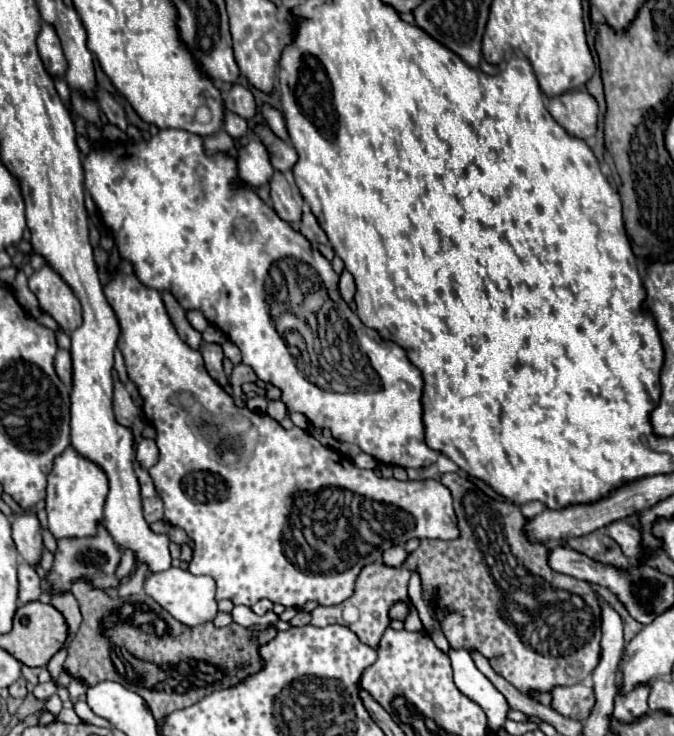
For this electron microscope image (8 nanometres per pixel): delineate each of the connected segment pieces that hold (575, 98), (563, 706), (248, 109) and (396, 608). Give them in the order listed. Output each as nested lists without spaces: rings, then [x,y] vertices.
[[[573,91],[547,99],[551,117],[571,135],[579,139],[593,137],[597,131],[597,103],[587,91]]]
[[[585,685],[553,687],[549,693],[551,693],[551,707],[565,717],[585,719],[595,703],[593,689]]]
[[[233,85],[231,91],[225,95],[225,107],[237,113],[243,119],[253,119],[257,115],[257,105],[253,93],[243,85]]]
[[[399,601],[399,603],[393,603],[391,605],[391,611],[389,611],[389,615],[391,615],[391,619],[397,619],[397,621],[405,621],[405,617],[409,615],[409,611],[411,611],[411,601]]]

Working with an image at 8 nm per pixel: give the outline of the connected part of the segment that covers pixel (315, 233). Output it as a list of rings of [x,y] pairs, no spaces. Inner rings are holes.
[[[305,207],[303,211],[303,223],[301,223],[301,233],[309,239],[309,241],[317,241],[317,243],[327,243],[323,233],[321,233],[321,227],[317,227],[317,221],[311,213],[309,207]]]

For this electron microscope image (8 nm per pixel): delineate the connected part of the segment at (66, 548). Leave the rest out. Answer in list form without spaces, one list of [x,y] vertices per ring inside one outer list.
[[[101,525],[99,533],[95,537],[85,537],[85,539],[61,539],[57,543],[57,553],[55,553],[55,563],[53,563],[53,573],[47,577],[51,579],[51,589],[55,591],[67,591],[71,581],[75,579],[85,579],[91,581],[97,589],[107,589],[107,587],[117,587],[115,579],[115,567],[119,565],[121,551],[109,537],[107,529]]]

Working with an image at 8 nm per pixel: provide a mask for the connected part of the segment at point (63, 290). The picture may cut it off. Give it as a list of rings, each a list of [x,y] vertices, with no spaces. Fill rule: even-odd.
[[[43,265],[29,277],[29,289],[35,293],[41,311],[51,315],[65,333],[81,325],[79,299],[49,265]]]

